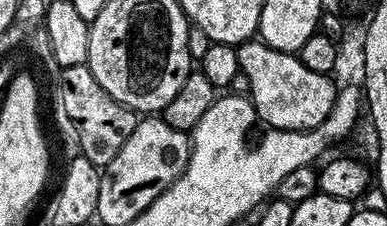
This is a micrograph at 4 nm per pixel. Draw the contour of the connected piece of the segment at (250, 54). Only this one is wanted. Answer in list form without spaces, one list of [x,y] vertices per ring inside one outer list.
[[[246,41],[237,47],[237,56],[241,66],[240,74],[247,77],[248,98],[253,100],[257,118],[262,124],[266,123],[266,128],[274,131],[310,131],[331,113],[339,90],[338,84],[333,84],[329,75],[307,69],[307,65],[303,65],[303,61],[296,54],[280,51],[260,41]]]

